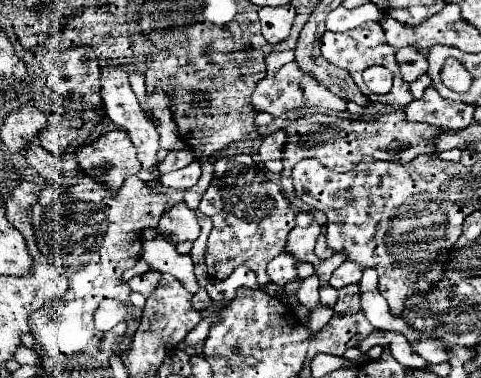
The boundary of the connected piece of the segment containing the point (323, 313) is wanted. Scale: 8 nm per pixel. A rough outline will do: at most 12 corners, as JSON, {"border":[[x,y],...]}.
{"border":[[315,307],[309,313],[309,331],[321,329],[333,317],[333,307]]}

